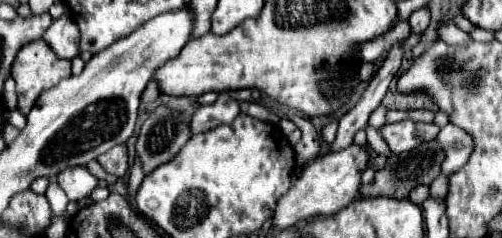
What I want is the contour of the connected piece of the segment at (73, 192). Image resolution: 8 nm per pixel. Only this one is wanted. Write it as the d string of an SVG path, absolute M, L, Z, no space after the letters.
M69 167L59 173L57 177L61 189L67 193L69 201L85 199L93 193L93 189L99 185L99 179L89 173L87 167Z

